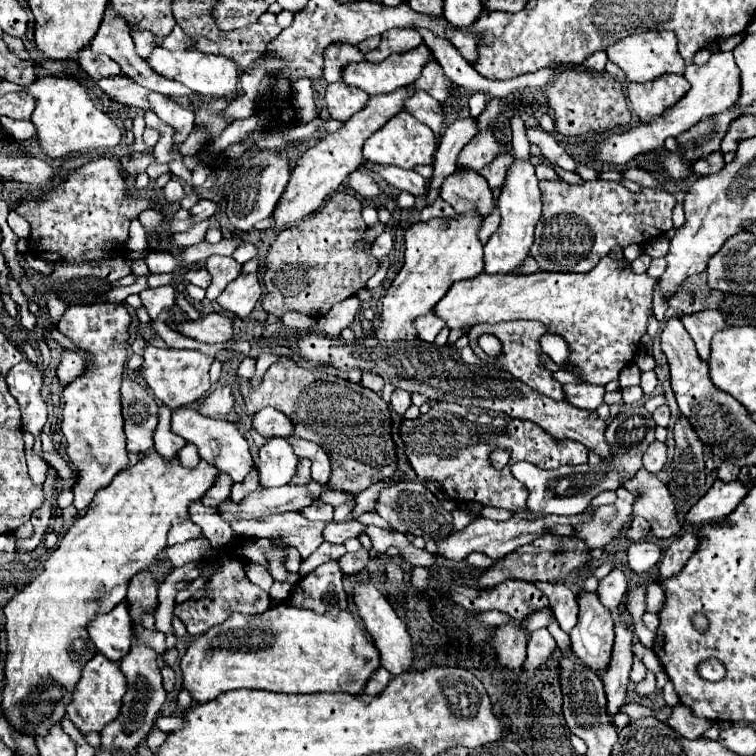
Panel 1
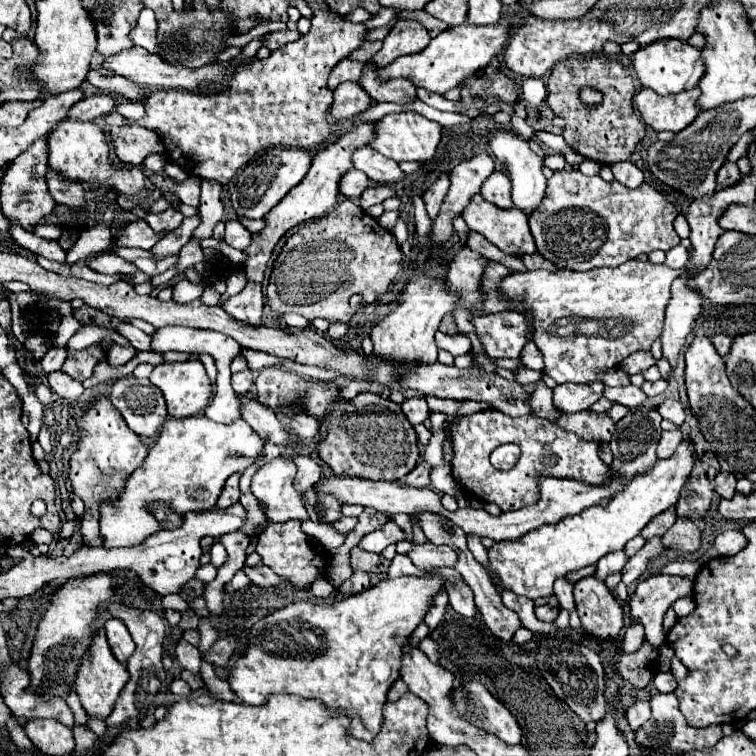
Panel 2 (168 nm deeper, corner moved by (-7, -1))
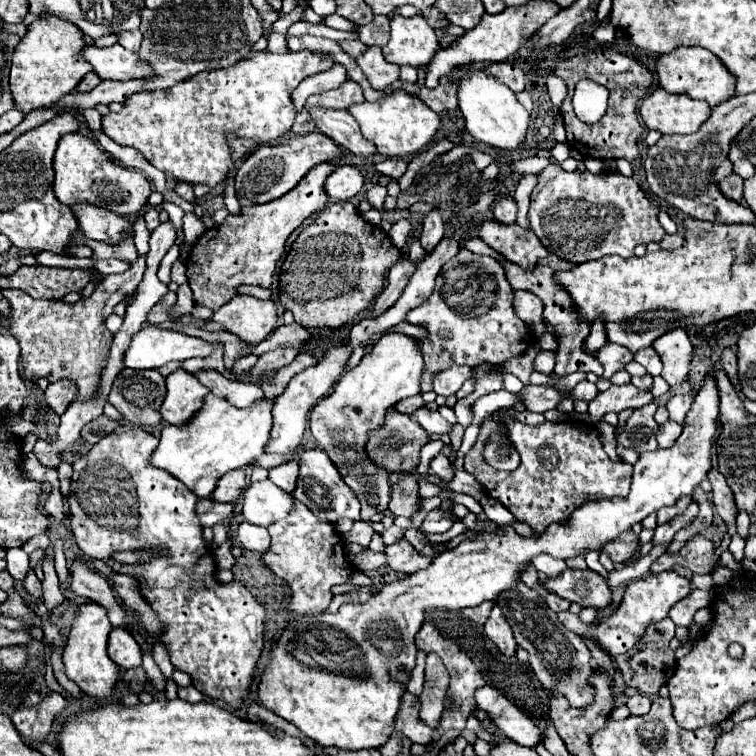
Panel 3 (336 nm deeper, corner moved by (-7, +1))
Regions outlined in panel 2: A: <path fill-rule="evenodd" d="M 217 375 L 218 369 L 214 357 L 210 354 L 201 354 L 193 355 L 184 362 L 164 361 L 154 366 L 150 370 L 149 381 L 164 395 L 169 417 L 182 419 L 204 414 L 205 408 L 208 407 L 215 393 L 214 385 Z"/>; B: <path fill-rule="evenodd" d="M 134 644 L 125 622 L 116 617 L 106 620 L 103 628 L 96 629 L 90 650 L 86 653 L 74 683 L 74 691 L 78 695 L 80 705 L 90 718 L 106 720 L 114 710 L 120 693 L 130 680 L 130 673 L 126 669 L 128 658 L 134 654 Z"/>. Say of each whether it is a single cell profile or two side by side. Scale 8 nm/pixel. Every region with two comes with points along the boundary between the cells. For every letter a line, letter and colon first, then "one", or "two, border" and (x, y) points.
A: two, border (195, 356), (205, 367), (205, 372), (213, 386)
B: two, border (103, 628), (111, 653), (125, 665)

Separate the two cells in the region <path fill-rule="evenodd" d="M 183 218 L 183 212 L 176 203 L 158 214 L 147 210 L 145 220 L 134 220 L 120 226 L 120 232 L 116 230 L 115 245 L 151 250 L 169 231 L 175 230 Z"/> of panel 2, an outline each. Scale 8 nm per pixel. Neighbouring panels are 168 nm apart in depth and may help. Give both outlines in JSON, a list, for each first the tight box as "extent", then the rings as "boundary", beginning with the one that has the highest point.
[{"extent":[145,203,183,233],"boundary":[[[173,203],[167,210],[158,214],[147,210],[145,220],[155,233],[163,233],[175,230],[182,223],[183,218],[183,212],[177,207],[176,203]]]},{"extent":[115,220,169,250],"boundary":[[[134,220],[118,228],[120,232],[115,232],[115,245],[128,248],[141,248],[151,250],[169,231],[155,233],[150,229],[146,220]]]}]

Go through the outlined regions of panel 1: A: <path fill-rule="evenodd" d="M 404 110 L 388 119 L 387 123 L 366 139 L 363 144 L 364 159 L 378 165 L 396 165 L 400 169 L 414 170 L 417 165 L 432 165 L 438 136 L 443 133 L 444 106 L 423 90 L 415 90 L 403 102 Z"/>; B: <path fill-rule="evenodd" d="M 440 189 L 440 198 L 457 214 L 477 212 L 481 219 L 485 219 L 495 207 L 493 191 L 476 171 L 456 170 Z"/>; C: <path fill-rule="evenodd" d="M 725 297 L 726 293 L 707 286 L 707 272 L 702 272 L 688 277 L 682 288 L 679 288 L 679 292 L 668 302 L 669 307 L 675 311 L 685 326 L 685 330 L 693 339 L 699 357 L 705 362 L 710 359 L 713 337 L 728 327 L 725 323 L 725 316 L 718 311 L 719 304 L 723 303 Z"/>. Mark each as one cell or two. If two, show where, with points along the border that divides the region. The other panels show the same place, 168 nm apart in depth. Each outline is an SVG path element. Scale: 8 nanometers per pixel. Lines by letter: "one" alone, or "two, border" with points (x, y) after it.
A: two, border (403, 110), (406, 110), (429, 126), (438, 135)
B: one
C: two, border (717, 310), (706, 309), (679, 317)

